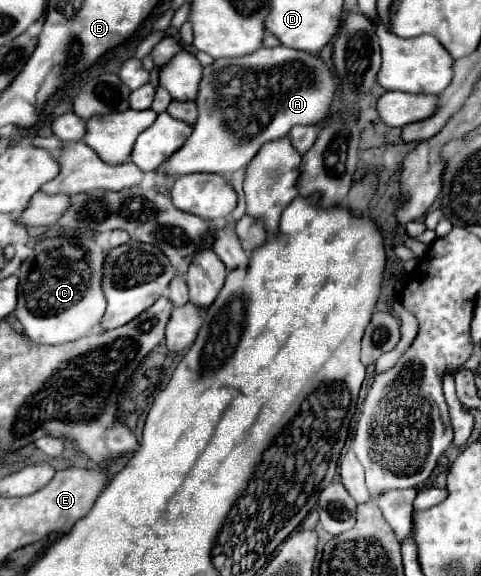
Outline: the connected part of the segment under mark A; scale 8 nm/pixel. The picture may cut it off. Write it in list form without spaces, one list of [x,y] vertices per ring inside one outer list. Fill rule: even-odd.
[[[262,47],[250,55],[234,59],[216,59],[210,67],[204,67],[204,77],[200,83],[198,95],[198,121],[194,133],[184,143],[184,147],[174,153],[158,171],[168,175],[186,175],[186,173],[216,173],[230,175],[246,167],[260,147],[268,141],[286,137],[294,125],[318,125],[328,113],[336,97],[336,79],[334,69],[328,67],[316,53],[306,53],[290,47]]]

